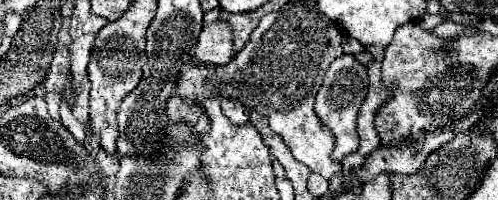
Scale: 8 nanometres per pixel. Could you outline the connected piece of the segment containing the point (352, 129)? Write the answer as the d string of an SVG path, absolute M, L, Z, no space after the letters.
M343 55L339 59L335 59L325 75L323 87L317 93L315 99L315 113L319 115L319 121L329 127L329 131L333 131L335 137L335 147L333 147L333 159L341 161L345 155L355 153L359 149L359 135L357 135L357 113L359 107L363 105L363 97L367 95L367 69L353 57L353 55Z

